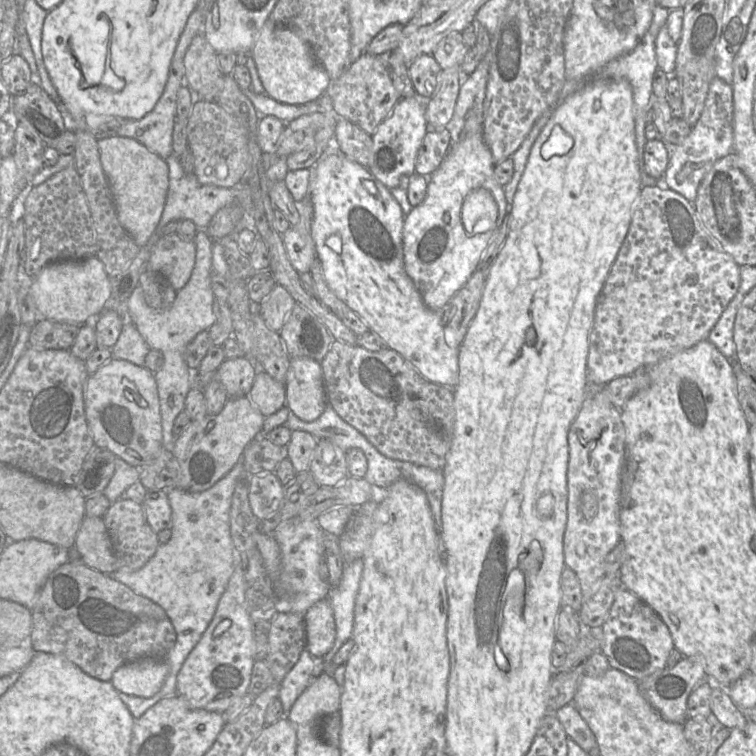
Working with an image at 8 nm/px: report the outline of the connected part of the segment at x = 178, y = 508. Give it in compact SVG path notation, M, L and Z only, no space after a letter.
M240 460L225 476L207 490L190 492L180 487L169 489L168 498L172 509L172 536L164 544L160 544L154 556L140 569L134 571L114 571L107 573L128 586L135 593L149 598L159 604L169 616L177 634L176 643L164 659L170 667L170 672L163 687L152 697L140 697L119 692L120 699L137 719L146 710L161 699L177 694L177 675L185 659L201 639L216 612L219 600L226 589L228 581L235 569L235 547L230 534L230 508L232 496L237 483L248 479L242 460Z

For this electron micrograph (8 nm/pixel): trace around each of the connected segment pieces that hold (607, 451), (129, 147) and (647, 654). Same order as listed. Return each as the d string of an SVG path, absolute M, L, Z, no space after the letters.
M590 385L588 387L583 404L572 422L569 433L568 433L568 445L569 445L569 461L567 470L567 487L568 487L568 506L567 506L567 524L564 533L563 550L565 566L572 569L577 575L581 590L582 590L582 601L587 601L591 595L596 591L597 584L601 578L605 575L605 560L610 551L620 541L620 516L619 516L619 502L620 493L622 488L622 480L624 475L624 459L626 450L626 435L625 427L622 421L622 412L620 408L615 407L604 392L604 387L596 387Z
M112 136L98 140L97 145L118 220L136 244L144 246L156 232L165 207L169 186L168 166L161 157L133 138Z
M625 587L620 589L602 625L601 651L610 667L641 680L667 667L668 656L674 647L669 628L661 617L631 591Z

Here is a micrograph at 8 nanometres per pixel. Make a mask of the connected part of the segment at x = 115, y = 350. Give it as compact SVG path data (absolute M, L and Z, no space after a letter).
M123 324L117 342L110 349L112 357L126 360L137 366L145 367L145 359L150 347L134 324Z

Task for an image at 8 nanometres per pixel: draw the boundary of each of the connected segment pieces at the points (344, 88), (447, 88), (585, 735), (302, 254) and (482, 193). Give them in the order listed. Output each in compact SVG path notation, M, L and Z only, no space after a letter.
M365 52L352 62L339 78L331 80L327 90L334 114L356 124L369 135L374 134L379 124L402 98L389 75L388 58L389 53L373 55Z
M460 66L441 70L437 90L426 103L426 119L429 127L446 128L453 117L460 87L467 77L468 75L461 72Z
M567 704L556 711L549 710L548 713L554 713L569 739L590 755L592 747L598 744L593 732L574 704Z
M309 196L295 202L301 221L282 234L284 246L293 268L300 274L311 274L316 257L316 248L312 237L314 216L313 203Z
M477 188L469 193L462 207L462 224L467 234L474 234L473 229L481 219L490 219L491 227L497 222L498 208L489 191Z

